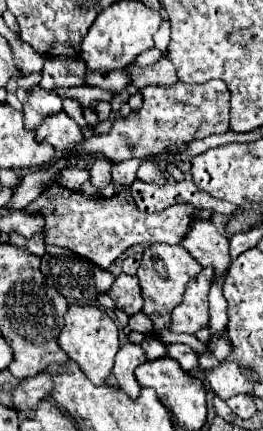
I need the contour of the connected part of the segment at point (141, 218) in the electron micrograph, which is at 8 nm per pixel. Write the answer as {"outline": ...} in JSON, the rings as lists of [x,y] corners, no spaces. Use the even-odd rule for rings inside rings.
{"outline":[[[51,184],[37,200],[33,200],[27,212],[45,216],[45,244],[55,244],[69,248],[71,252],[95,262],[101,268],[109,268],[127,248],[135,244],[179,244],[187,234],[193,218],[211,218],[211,212],[197,210],[191,204],[175,204],[163,212],[147,214],[137,208],[129,188],[123,188],[119,194],[111,198],[85,200],[81,192],[63,188],[59,184]]]}

